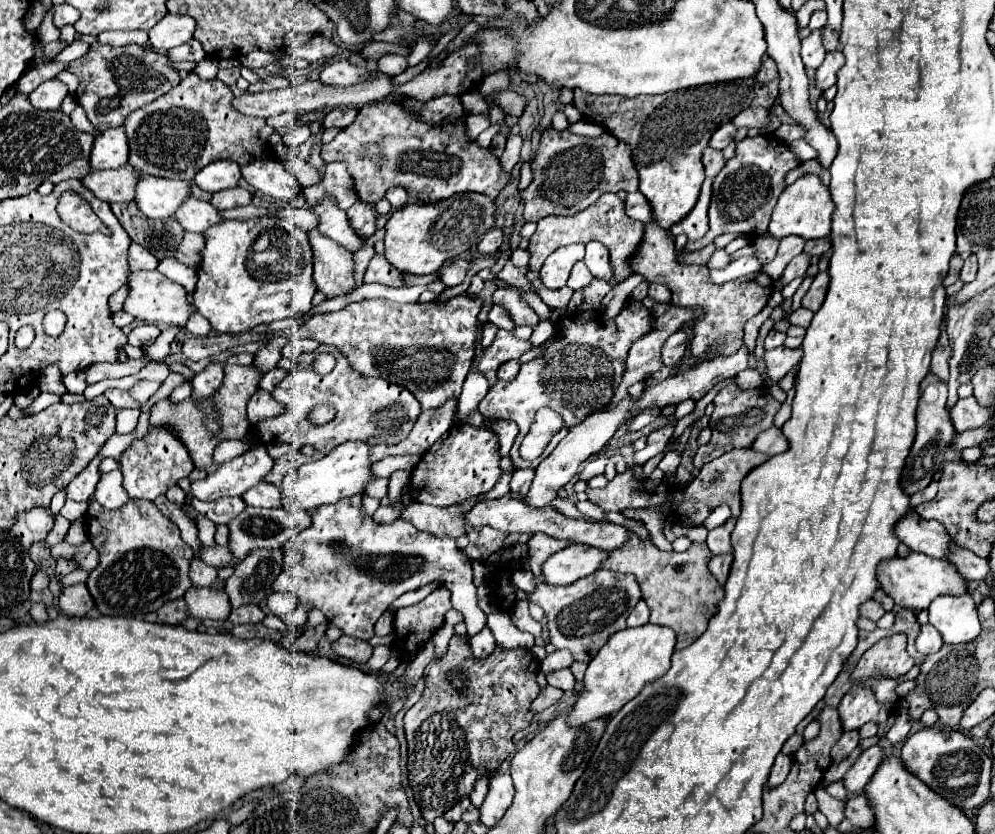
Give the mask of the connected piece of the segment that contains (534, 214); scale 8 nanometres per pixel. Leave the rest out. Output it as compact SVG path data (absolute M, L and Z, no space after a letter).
M549 128L541 136L541 144L531 162L531 170L533 170L533 182L521 194L521 200L525 202L523 216L527 222L539 222L541 218L551 216L551 214L553 216L573 216L579 210L585 210L587 206L591 206L605 192L621 192L621 190L635 192L639 188L637 168L631 160L631 148L625 142L619 142L611 132L603 132L597 138L585 138L585 136L577 136L569 130L559 132L555 128Z

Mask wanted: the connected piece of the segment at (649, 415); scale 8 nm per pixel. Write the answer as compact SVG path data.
M645 410L645 412L641 412L639 416L635 416L631 422L629 422L629 426L627 426L627 430L629 432L635 432L635 430L641 430L641 428L645 428L651 420L655 420L659 416L659 412L657 410Z

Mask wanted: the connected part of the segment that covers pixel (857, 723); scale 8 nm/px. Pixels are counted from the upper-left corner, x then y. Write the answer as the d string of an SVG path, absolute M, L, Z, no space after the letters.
M853 686L839 704L839 716L843 730L861 728L867 722L883 724L891 714L891 704L879 702L873 688Z

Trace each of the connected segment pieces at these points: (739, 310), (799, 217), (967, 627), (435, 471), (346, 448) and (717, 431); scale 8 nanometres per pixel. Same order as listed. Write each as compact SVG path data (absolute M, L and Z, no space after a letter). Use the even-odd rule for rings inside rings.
M655 222L645 224L645 238L637 250L637 254L631 258L631 266L635 273L643 274L649 282L665 282L669 290L673 292L671 304L675 306L685 306L691 310L703 308L705 314L701 314L695 320L693 328L693 338L691 338L691 354L695 358L703 358L709 352L709 346L715 342L723 342L717 354L735 354L741 344L743 344L743 326L749 318L759 314L767 300L773 294L773 280L767 278L767 274L757 272L753 280L733 280L725 282L721 286L709 284L708 267L705 265L693 264L693 266L683 266L677 262L677 252L673 240L667 236L667 230L659 228Z
M813 174L801 176L795 184L787 186L783 194L779 196L773 214L771 214L771 224L769 224L769 234L777 240L785 236L801 236L803 240L813 240L813 238L825 238L831 232L831 216L833 216L835 204L831 200L829 188L821 184L821 180Z
M969 592L935 598L929 604L929 622L941 632L945 644L971 642L979 636L977 606Z
M455 424L447 434L443 434L443 438L439 438L439 442L431 446L431 450L421 456L419 464L415 466L419 484L413 484L411 472L407 492L413 502L425 502L433 506L459 504L471 496L485 494L495 486L501 474L499 460L499 442L491 430L473 428L469 424Z
M343 442L321 460L303 464L299 470L285 474L281 482L283 508L311 512L323 504L333 504L339 498L361 494L371 476L373 474L371 474L371 462L369 462L369 446L365 442Z
M731 382L729 386L725 386L713 400L715 410L711 414L711 430L713 430L713 438L709 444L699 446L693 464L697 470L703 468L703 464L719 458L721 454L725 454L727 450L733 448L749 448L751 442L755 442L755 438L759 436L759 432L767 430L773 426L773 418L777 414L777 410L781 408L781 402L777 402L767 386L761 386L757 390L741 390L735 386L735 382Z

